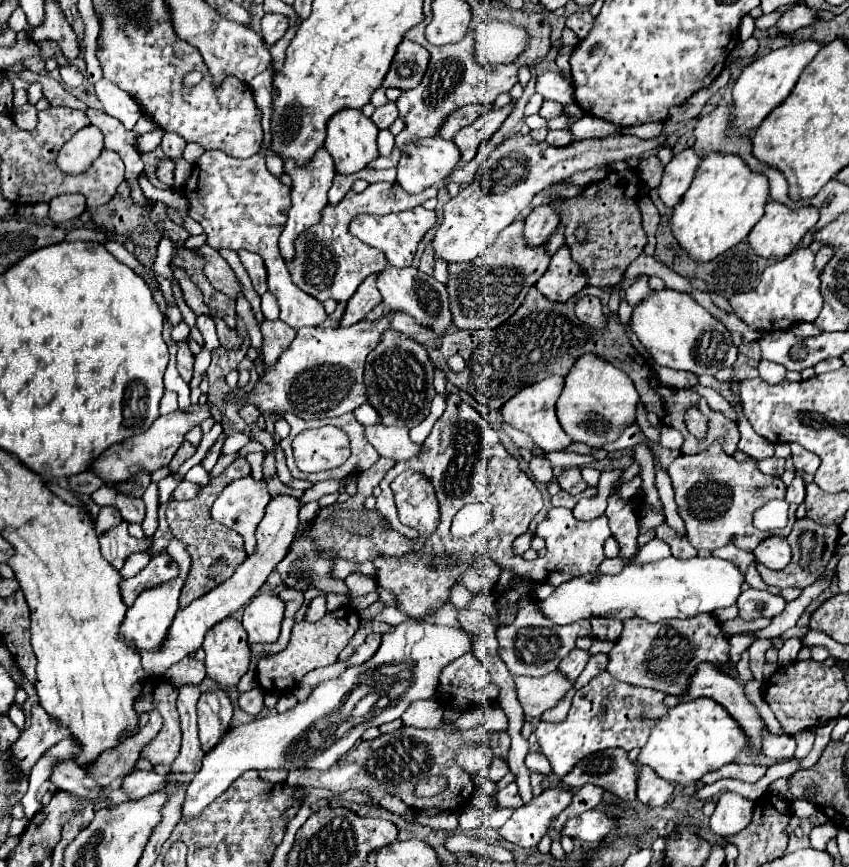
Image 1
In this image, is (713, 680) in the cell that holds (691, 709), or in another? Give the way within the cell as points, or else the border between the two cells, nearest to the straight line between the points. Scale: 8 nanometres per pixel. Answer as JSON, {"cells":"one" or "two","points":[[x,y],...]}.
{"cells":"two","points":[[685,698],[691,700],[702,697],[713,698],[743,728],[744,733],[750,739],[750,748]]}

